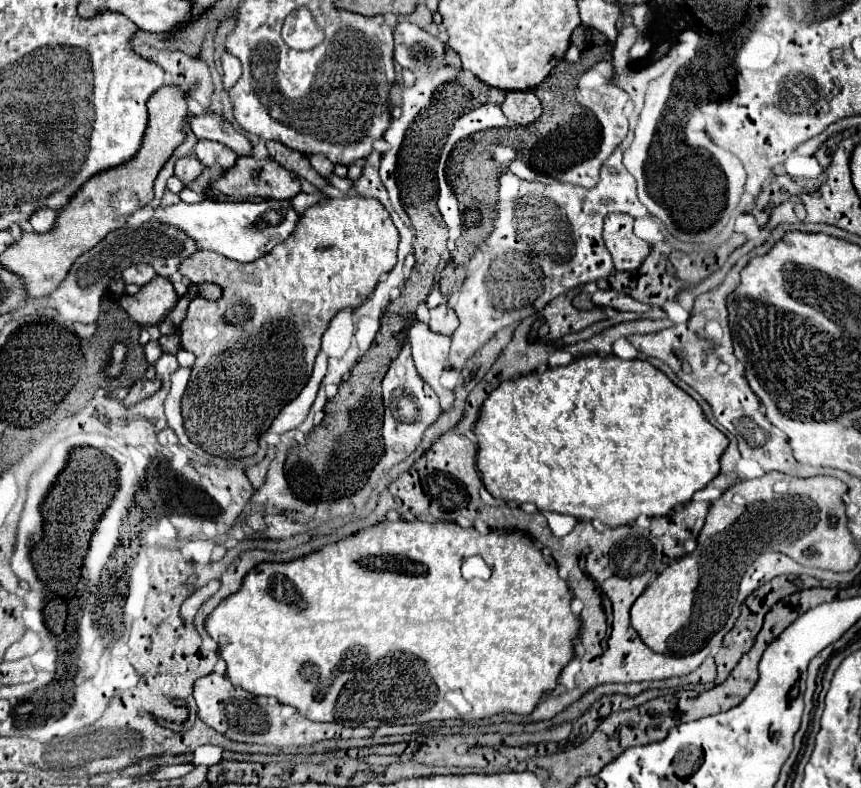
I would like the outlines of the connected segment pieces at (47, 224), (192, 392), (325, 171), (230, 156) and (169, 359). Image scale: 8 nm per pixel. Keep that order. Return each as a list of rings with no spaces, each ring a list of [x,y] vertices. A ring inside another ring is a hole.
[[[41,207],[41,209],[37,209],[37,211],[31,215],[29,223],[31,223],[31,227],[33,227],[35,231],[41,231],[41,233],[45,233],[45,231],[49,231],[49,229],[53,227],[53,221],[55,221],[55,217],[57,217],[57,211],[55,211],[55,209]]]
[[[339,197],[339,199],[323,199],[315,205],[311,205],[299,219],[295,231],[287,237],[287,241],[275,245],[275,249],[251,263],[239,263],[239,261],[231,261],[223,255],[217,255],[217,253],[211,253],[211,251],[195,251],[193,255],[189,255],[187,259],[183,259],[179,263],[179,273],[183,277],[189,277],[191,283],[217,283],[221,285],[223,289],[223,297],[219,301],[207,301],[207,299],[195,299],[191,301],[189,309],[187,309],[187,315],[181,323],[181,347],[191,351],[195,355],[195,365],[191,369],[191,379],[189,379],[189,385],[187,385],[187,391],[183,395],[183,401],[181,401],[181,407],[183,407],[183,419],[185,419],[185,429],[187,429],[187,435],[189,439],[199,445],[203,451],[211,453],[211,455],[219,455],[219,457],[225,457],[225,459],[239,459],[239,457],[247,457],[247,455],[253,455],[257,451],[257,441],[259,437],[269,429],[271,421],[277,417],[277,413],[289,403],[293,401],[301,389],[305,387],[305,383],[309,381],[311,377],[311,371],[313,371],[313,361],[315,361],[315,355],[319,353],[319,347],[321,347],[321,337],[323,333],[327,331],[327,325],[331,321],[331,317],[345,309],[345,307],[359,307],[369,295],[371,291],[375,289],[379,277],[387,271],[393,269],[393,265],[397,263],[397,245],[399,245],[399,233],[387,213],[387,209],[375,201],[375,199],[367,199],[367,197]]]
[[[307,155],[307,159],[309,159],[311,167],[313,167],[319,175],[329,175],[329,173],[333,171],[333,163],[327,161],[327,157],[323,157],[323,155]]]
[[[197,141],[193,151],[203,165],[217,165],[217,167],[221,167],[221,171],[229,169],[233,165],[233,161],[237,159],[237,155],[229,147],[225,147],[223,143],[217,143],[217,141]]]
[[[163,353],[163,355],[157,359],[157,363],[155,363],[157,377],[161,377],[163,373],[173,373],[177,367],[179,367],[179,365],[177,365],[177,359],[175,359],[175,355],[171,355],[171,353]]]

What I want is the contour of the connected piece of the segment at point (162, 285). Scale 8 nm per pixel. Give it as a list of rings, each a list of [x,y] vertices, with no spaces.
[[[157,275],[143,285],[137,295],[123,295],[121,307],[139,325],[159,325],[177,301],[179,295],[175,293],[171,279]]]

